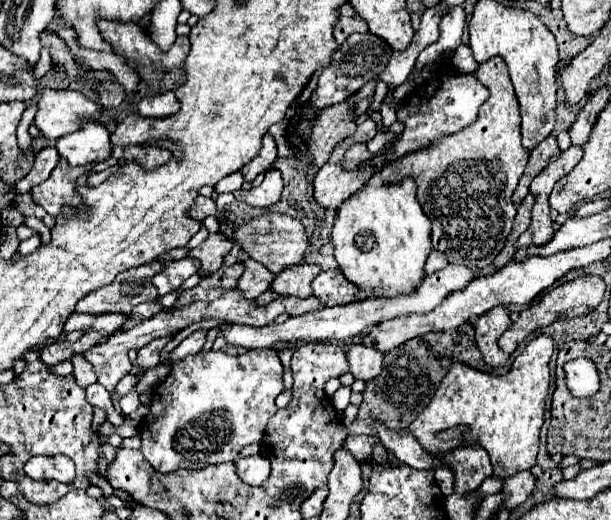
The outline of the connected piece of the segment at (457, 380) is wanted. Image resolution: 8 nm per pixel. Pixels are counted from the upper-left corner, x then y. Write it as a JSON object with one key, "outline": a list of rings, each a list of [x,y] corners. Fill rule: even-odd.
{"outline":[[[538,335],[514,359],[512,369],[506,375],[482,373],[462,363],[454,365],[450,375],[446,375],[442,385],[436,389],[434,401],[430,401],[430,405],[410,423],[410,433],[430,455],[446,457],[460,447],[478,445],[488,451],[492,465],[508,475],[532,469],[536,465],[538,435],[544,423],[544,401],[550,381],[548,361],[552,351],[554,341],[548,335]],[[460,425],[472,427],[472,441],[438,441],[436,435],[440,431]]]}

